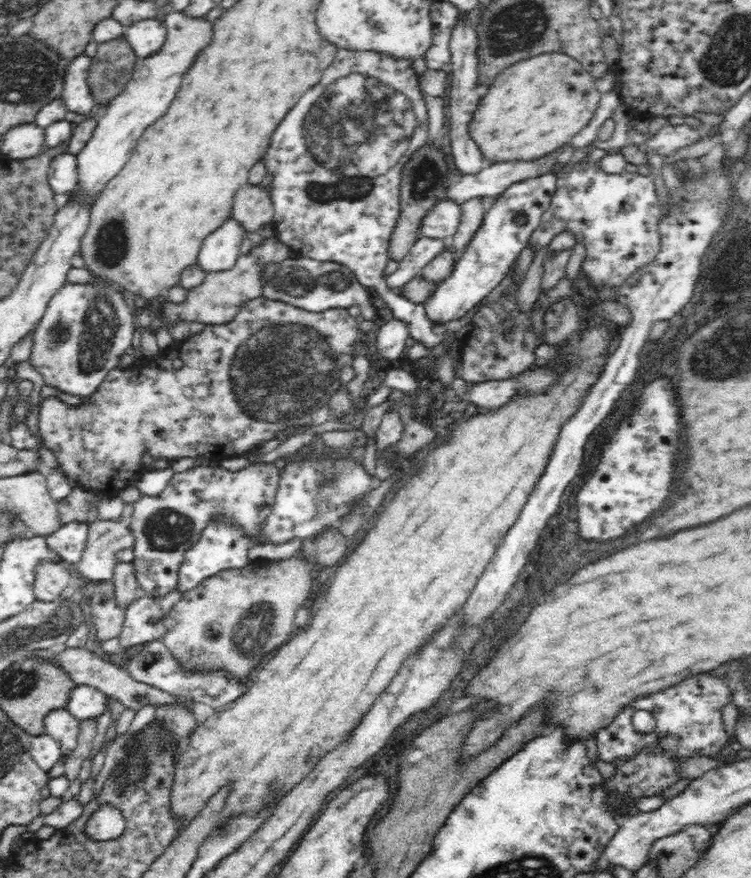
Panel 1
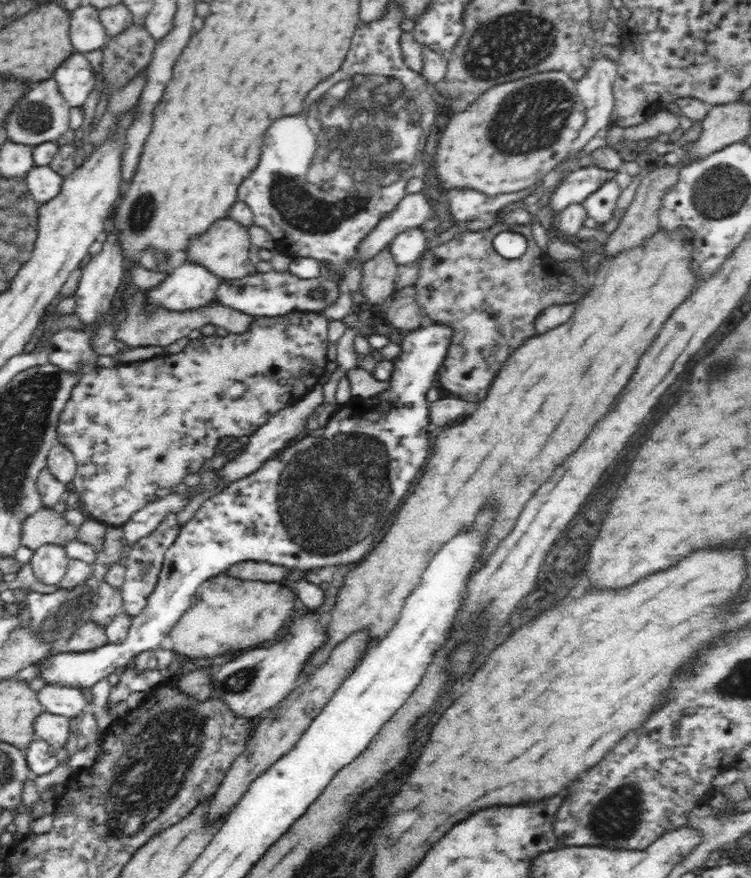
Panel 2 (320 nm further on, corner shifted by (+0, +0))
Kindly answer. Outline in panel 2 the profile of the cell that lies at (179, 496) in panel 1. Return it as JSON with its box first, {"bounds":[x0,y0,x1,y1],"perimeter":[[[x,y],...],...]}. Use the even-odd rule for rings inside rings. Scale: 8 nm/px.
{"bounds":[120,513,180,618],"perimeter":[[[168,513],[165,515],[165,519],[149,533],[148,537],[138,540],[132,546],[132,552],[130,552],[130,556],[124,562],[125,579],[120,590],[122,595],[122,612],[134,618],[144,610],[149,594],[156,586],[167,549],[173,546],[176,538],[179,536],[179,532],[180,526],[176,522],[176,513]]]}

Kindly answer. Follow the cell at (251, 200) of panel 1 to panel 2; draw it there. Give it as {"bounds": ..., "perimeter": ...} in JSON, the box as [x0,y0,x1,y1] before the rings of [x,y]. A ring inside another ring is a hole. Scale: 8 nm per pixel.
{"bounds":[179,219,259,280],"perimeter":[[[218,219],[203,235],[190,240],[188,252],[185,252],[179,261],[200,265],[220,280],[241,279],[248,275],[256,276],[259,271],[256,270],[256,265],[248,259],[250,244],[247,227],[239,225],[232,219]]]}

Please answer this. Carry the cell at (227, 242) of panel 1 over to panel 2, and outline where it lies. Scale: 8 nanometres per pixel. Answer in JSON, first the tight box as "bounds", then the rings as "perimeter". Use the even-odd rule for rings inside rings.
{"bounds":[146,261,220,311],"perimeter":[[[179,261],[171,275],[146,291],[146,300],[172,311],[199,309],[214,300],[220,281],[200,265]]]}

